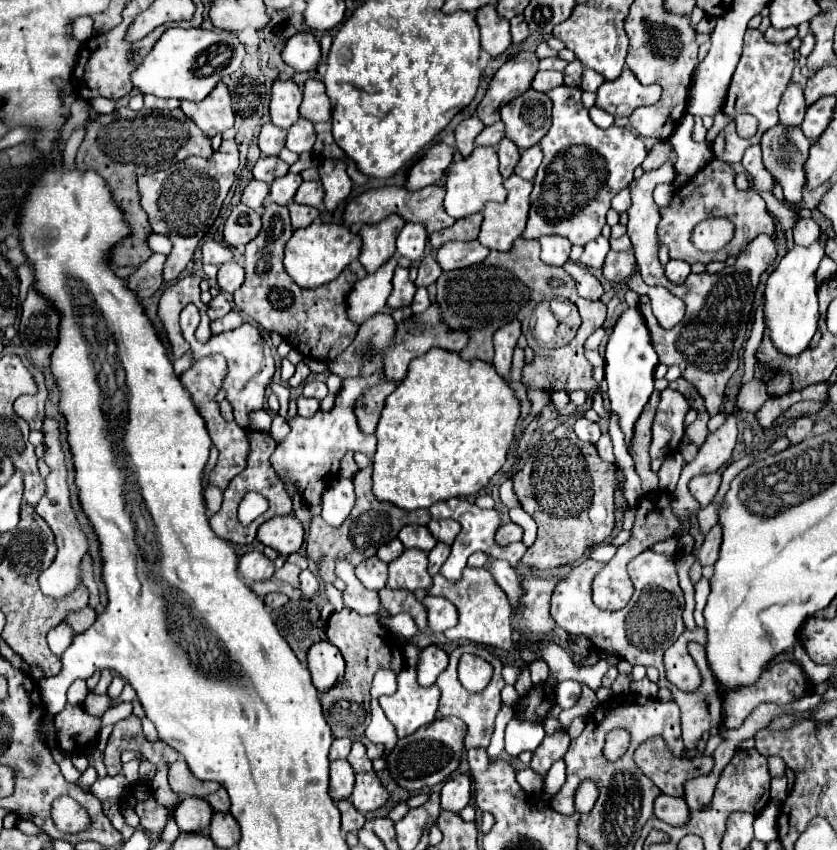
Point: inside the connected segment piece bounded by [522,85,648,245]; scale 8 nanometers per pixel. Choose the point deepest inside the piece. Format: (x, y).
(596, 158)

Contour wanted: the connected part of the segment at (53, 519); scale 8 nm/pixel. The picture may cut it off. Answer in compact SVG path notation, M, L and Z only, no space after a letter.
M44 419L42 433L44 433L44 461L50 467L50 473L44 479L46 491L40 499L40 503L34 505L34 509L50 525L50 529L56 537L54 541L56 541L56 547L58 547L58 555L56 555L54 563L40 573L38 581L40 581L40 589L42 589L44 595L54 597L54 599L62 599L80 585L80 579L78 579L80 577L80 559L86 555L88 543L86 543L86 535L82 533L82 529L80 529L80 525L78 525L78 521L72 513L72 507L70 507L70 491L68 491L68 483L66 483L64 453L60 449L60 441L58 441L58 421L56 419Z

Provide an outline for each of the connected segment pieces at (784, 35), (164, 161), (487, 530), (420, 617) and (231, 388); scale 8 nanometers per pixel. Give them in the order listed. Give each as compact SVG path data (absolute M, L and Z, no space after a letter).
M770 27L766 33L764 33L764 37L768 39L768 41L772 41L772 43L788 43L792 37L796 37L798 35L798 29L796 27L788 27L788 29L774 29L774 27Z
M120 107L110 115L96 115L88 123L86 137L78 149L76 165L80 169L94 169L108 181L114 201L124 209L126 221L132 225L132 235L124 239L110 255L114 265L142 265L152 255L150 247L146 245L148 235L152 235L152 227L148 223L146 211L140 207L140 195L136 185L138 175L166 169L190 155L208 159L212 155L212 147L210 139L202 135L196 123L192 123L192 119L188 119L180 107L168 113L148 109L132 111L130 107Z
M448 499L448 501L440 501L440 503L432 505L428 511L430 511L430 517L432 519L450 517L450 519L456 519L462 525L462 531L458 533L458 537L456 537L456 541L452 545L452 553L450 553L448 561L442 565L442 571L440 571L450 581L456 581L456 579L462 577L463 569L466 567L466 561L468 561L470 553L474 553L474 551L482 551L482 553L486 553L486 555L490 555L494 559L506 559L512 565L512 569L516 569L518 563L520 563L520 559L522 559L522 555L534 543L537 536L537 525L535 521L520 506L510 509L508 514L513 523L523 528L522 541L506 546L496 545L496 541L494 541L494 533L496 533L496 529L501 524L499 514L495 509L480 509L474 503L464 501L464 499Z
M388 587L380 589L380 599L382 599L382 607L392 613L392 615L398 615L398 613L408 613L414 623L418 625L418 629L426 629L428 623L426 623L426 609L422 607L422 603L416 599L414 593L410 591L392 591Z
M194 305L184 307L184 311L180 313L180 325L182 325L184 339L192 347L194 361L204 357L204 353L222 353L226 357L226 361L228 361L228 377L224 379L222 387L228 393L226 399L234 407L236 423L246 429L250 425L250 413L264 407L264 393L266 393L266 387L268 387L268 383L270 383L270 379L274 375L274 357L264 353L264 339L262 339L258 327L254 327L250 323L242 323L242 327L236 327L232 331L224 331L220 335L212 335L206 343L200 343L194 337L198 321L200 321L198 309Z

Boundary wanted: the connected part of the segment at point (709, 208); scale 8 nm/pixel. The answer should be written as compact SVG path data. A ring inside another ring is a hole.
M712 159L702 171L698 171L684 187L674 191L672 205L666 209L660 209L662 221L658 225L658 237L660 245L668 245L670 249L670 259L682 259L686 263L710 263L710 261L726 261L730 255L738 255L756 235L766 233L770 237L776 237L776 225L772 215L766 209L764 199L754 191L740 191L734 185L734 175L736 171L718 159ZM712 217L726 217L734 223L734 237L728 247L724 247L720 253L710 253L704 259L698 259L698 253L690 253L690 233L696 227L696 223Z

